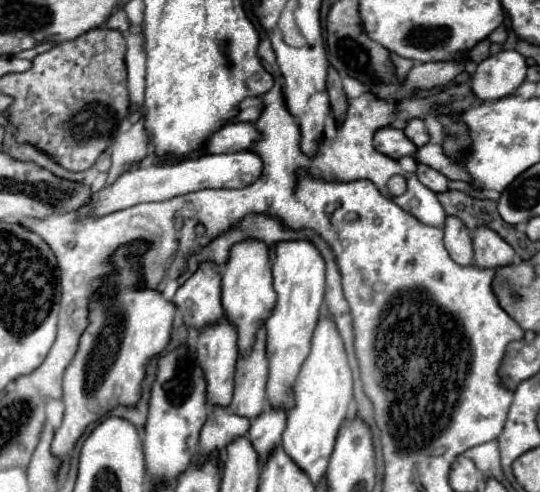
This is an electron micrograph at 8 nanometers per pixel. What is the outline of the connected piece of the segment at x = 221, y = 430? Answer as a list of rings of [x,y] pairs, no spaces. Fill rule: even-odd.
[[[212,404],[208,412],[208,420],[200,432],[200,454],[198,460],[204,462],[216,450],[222,450],[234,436],[244,436],[250,428],[250,420],[246,416],[234,414],[228,406]]]

